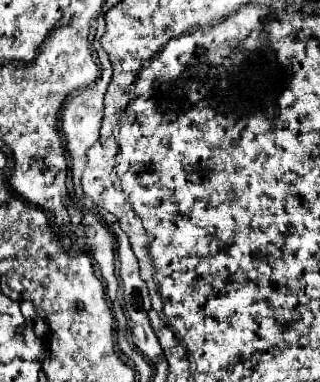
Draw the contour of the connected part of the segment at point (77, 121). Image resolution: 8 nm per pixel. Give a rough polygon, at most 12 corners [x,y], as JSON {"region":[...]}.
{"region":[[103,54],[103,78],[79,90],[61,114],[71,156],[75,194],[83,200],[85,152],[99,138],[103,96],[111,62]]}

